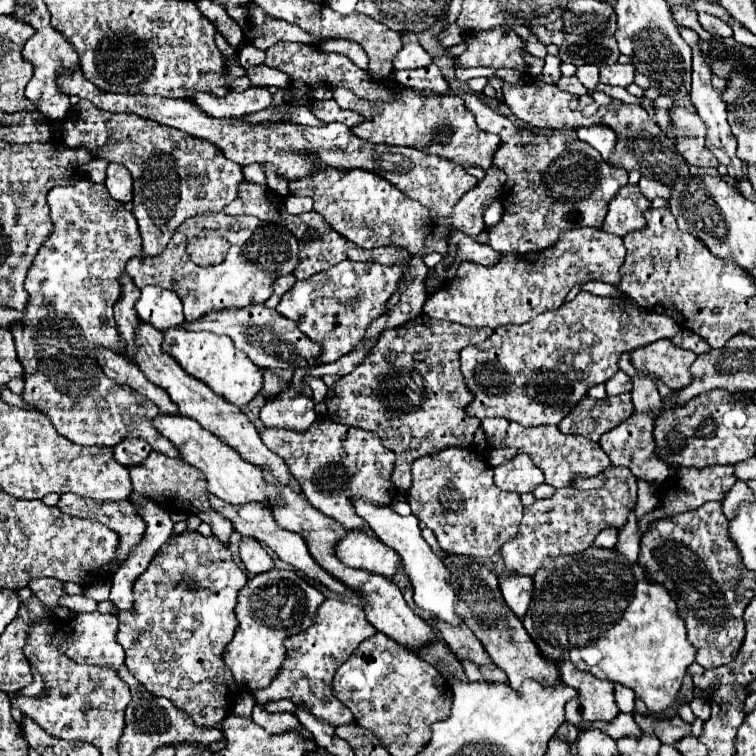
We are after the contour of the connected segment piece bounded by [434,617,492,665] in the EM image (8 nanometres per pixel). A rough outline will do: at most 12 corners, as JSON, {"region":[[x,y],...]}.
{"region":[[434,617],[448,647],[460,661],[492,663],[466,623],[446,625]]}

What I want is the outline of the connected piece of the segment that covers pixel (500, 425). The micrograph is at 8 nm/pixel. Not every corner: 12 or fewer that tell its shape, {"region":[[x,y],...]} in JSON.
{"region":[[482,419],[488,445],[500,447],[508,429],[506,419]]}

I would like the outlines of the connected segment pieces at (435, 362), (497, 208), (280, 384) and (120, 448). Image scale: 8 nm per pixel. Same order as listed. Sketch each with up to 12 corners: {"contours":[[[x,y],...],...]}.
{"contours":[[[416,317],[328,389],[406,493],[416,459],[472,445],[460,351],[494,331]],[[498,201],[486,209],[484,221],[488,227],[500,221],[502,205]],[[264,371],[262,395],[272,399],[284,391],[288,381],[278,379],[272,371]],[[126,439],[114,447],[114,459],[140,465],[150,445],[142,439]]]}

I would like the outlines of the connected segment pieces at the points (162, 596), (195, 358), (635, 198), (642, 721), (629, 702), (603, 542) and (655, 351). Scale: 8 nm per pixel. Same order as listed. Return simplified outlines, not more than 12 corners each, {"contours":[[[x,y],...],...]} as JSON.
{"contours":[[[172,535],[120,611],[128,671],[198,727],[240,697],[222,661],[248,577]],[[164,331],[164,351],[216,395],[242,407],[260,369],[230,337]],[[638,185],[610,201],[602,231],[626,237],[646,227],[652,201]],[[634,711],[638,727],[676,745],[690,735],[680,717],[652,717]],[[616,685],[616,705],[622,713],[632,713],[634,693]],[[614,527],[604,529],[596,539],[594,547],[612,549],[618,541]],[[662,339],[630,351],[636,369],[674,391],[690,385],[696,353]]]}

